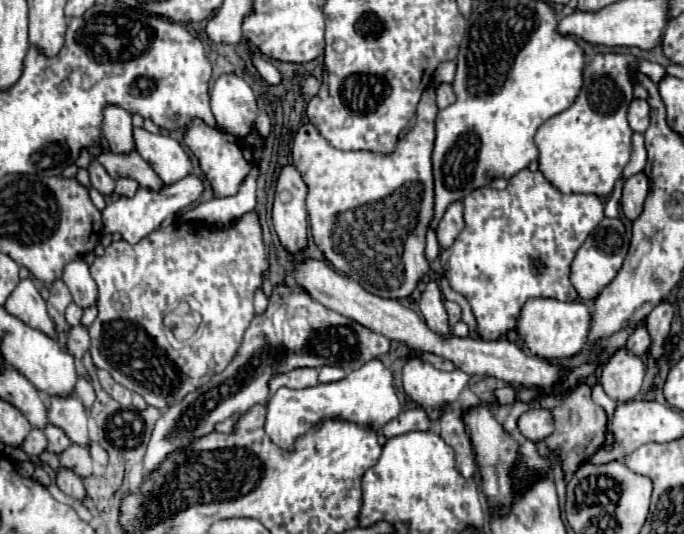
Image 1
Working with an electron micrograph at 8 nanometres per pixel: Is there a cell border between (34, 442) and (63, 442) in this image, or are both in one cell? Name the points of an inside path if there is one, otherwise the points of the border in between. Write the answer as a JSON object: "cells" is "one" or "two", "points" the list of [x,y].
{"cells":"two","points":[[44,430],[45,435],[48,439],[47,448]]}

